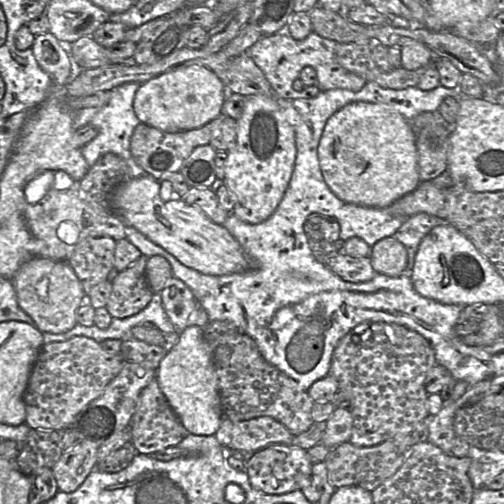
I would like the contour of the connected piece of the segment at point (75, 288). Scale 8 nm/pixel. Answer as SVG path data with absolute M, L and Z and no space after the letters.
M29 257L12 278L17 302L43 333L65 333L76 324L76 312L87 302L82 285L67 261L48 257Z

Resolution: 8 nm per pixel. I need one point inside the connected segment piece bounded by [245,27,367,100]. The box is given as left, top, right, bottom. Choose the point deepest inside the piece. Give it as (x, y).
(281, 58)

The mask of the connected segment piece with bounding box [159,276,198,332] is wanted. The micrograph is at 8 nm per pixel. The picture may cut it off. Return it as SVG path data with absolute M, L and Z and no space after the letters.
M175 276L171 277L159 293L162 305L176 330L181 332L189 327L189 317L198 306L191 289Z

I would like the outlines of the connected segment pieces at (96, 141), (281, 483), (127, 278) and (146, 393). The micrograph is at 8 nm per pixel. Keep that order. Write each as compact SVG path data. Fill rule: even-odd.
M129 82L111 90L109 101L91 120L90 124L96 127L99 133L81 149L82 155L90 168L103 155L114 153L127 163L130 170L130 178L138 178L146 175L146 172L136 163L130 151L131 136L136 126L140 123L133 109L133 101L140 84Z
M273 444L249 454L246 460L246 473L255 489L266 494L279 495L300 490L305 479L311 477L312 464L306 450L292 445Z
M142 254L111 282L112 290L105 307L113 318L123 319L135 315L151 301L154 292L146 279L148 258Z
M156 379L141 391L130 423L130 430L132 444L139 453L145 455L156 454L168 447L177 446L190 434L167 402Z

